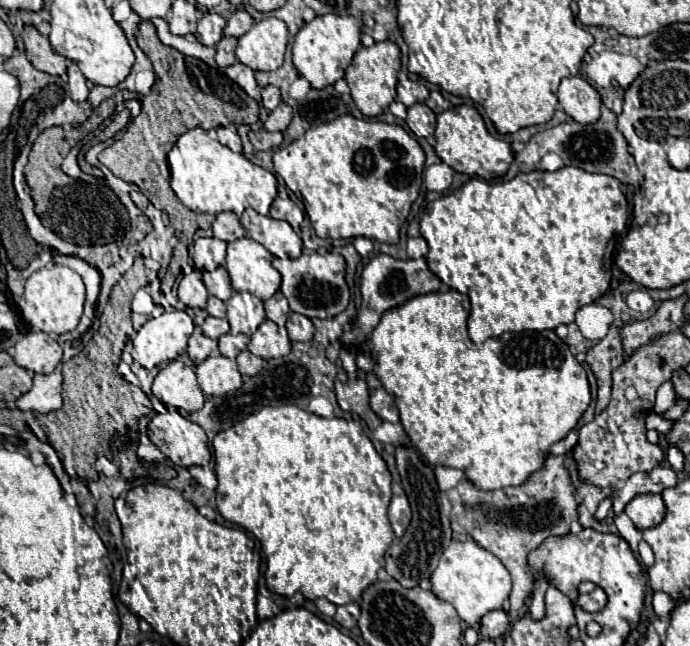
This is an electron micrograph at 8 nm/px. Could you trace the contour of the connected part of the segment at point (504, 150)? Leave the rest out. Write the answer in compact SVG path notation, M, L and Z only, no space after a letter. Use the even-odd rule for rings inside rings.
M458 105L458 107L452 107L444 113L440 113L434 137L436 137L436 147L434 147L436 155L458 173L478 175L478 177L490 181L490 179L502 177L508 171L508 165L512 163L510 145L502 139L492 137L486 131L480 113L470 105Z

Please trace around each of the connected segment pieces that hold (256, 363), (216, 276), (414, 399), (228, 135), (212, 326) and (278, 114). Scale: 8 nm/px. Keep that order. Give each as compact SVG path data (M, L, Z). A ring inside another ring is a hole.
M242 351L236 357L236 361L238 361L238 369L240 369L242 375L256 375L262 369L262 365L264 365L264 359L252 355L250 351Z
M218 267L212 273L204 273L204 285L208 289L210 295L228 301L232 295L232 285L230 285L230 275L226 271L226 267Z
M448 291L448 293L428 293L428 295L418 295L410 301L406 301L402 307L390 309L382 315L380 323L372 331L372 359L376 363L376 375L384 389L396 399L396 407L400 411L400 421L402 427L408 435L408 439L418 447L422 457L430 465L444 465L444 467L454 467L464 473L464 477L474 485L480 487L482 491L490 489L502 489L508 485L520 485L528 481L528 475L540 471L544 467L544 459L550 455L550 447L564 439L578 423L586 407L590 405L590 385L584 367L576 361L576 357L570 353L568 345L554 333L554 331L530 331L530 333L512 333L510 339L488 339L482 345L474 345L472 339L468 337L468 315L470 315L470 301L466 295L458 291Z
M218 127L218 141L226 147L230 147L234 153L242 153L242 143L236 131L228 129L228 127Z
M206 317L204 325L202 325L202 331L206 337L210 339L220 339L222 335L226 335L230 331L230 326L226 319L216 319L216 317Z
M284 101L270 113L270 117L266 119L266 123L264 123L264 127L268 129L268 131L286 131L286 127L290 125L290 121L292 121L292 109L290 109L290 105L286 105Z

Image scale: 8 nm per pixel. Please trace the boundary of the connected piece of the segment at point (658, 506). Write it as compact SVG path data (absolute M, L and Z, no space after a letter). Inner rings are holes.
M638 495L634 497L624 513L632 519L632 523L638 527L638 529L648 529L648 527L656 527L664 515L666 515L666 505L662 501L662 495Z

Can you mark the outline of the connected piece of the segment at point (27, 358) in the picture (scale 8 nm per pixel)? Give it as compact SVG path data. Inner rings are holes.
M30 331L16 343L14 361L30 373L48 375L62 361L62 347L44 331Z

